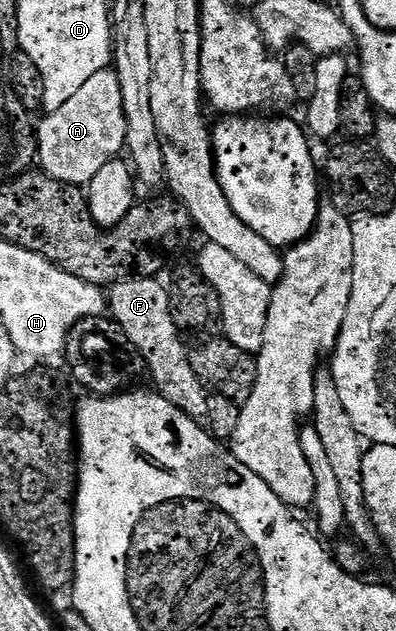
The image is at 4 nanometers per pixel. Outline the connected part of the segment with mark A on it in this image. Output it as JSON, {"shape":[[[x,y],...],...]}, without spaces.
{"shape":[[[113,68],[100,71],[60,107],[60,111],[52,111],[43,116],[42,122],[37,122],[36,136],[38,138],[37,164],[41,172],[65,185],[89,186],[92,179],[104,168],[104,163],[115,160],[126,147],[126,120],[124,119],[123,100],[120,99],[120,79]]]}

